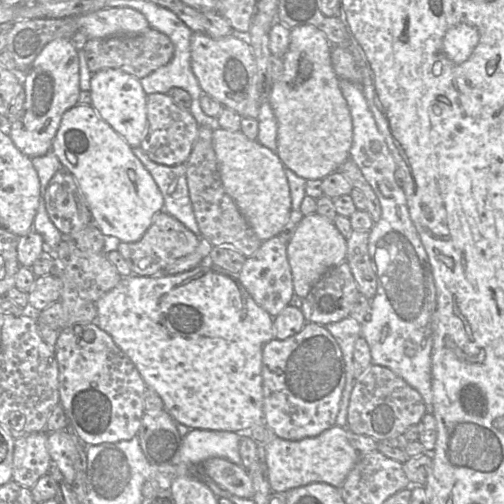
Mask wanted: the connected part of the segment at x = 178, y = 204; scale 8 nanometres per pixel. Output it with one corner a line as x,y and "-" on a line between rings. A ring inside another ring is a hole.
140,146
132,150
159,187
164,199
164,211
183,223
198,238
203,237
190,199
186,163
175,166
162,165
152,161

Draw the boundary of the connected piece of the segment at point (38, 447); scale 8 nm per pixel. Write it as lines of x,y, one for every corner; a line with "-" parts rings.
46,431
15,438
12,480
32,489
39,478
48,474
51,460

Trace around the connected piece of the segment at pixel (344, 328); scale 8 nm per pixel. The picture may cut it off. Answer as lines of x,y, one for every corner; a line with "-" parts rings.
348,316
341,321
329,323
325,327
337,340
345,361
346,380
336,418
336,426
347,427
350,397
357,380
354,377
353,353
355,343
361,336
362,324

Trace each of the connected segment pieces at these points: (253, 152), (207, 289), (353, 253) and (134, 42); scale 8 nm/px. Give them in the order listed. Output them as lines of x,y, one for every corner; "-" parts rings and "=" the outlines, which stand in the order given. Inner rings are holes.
213,130
212,143
218,171
227,194
263,242
279,235
286,225
291,208
290,187
284,164
275,151
248,139
240,130
=
210,264
199,265
190,271
175,275
131,275
123,277
116,287
97,302
98,315
95,323
107,332
116,345
130,358
142,376
146,386
153,388
161,397
164,409
178,423
191,429
238,432
250,430
254,425
266,424
263,412
262,354
264,346
275,338
273,317
261,308
242,285
239,274
=
353,230
347,239
346,261
358,285
360,294
372,300
377,292
377,282
370,261
368,241
369,232
=
152,27
131,35
88,39
83,49
92,74
102,69
112,68
122,70
138,79
166,65
174,56
174,45
170,38

